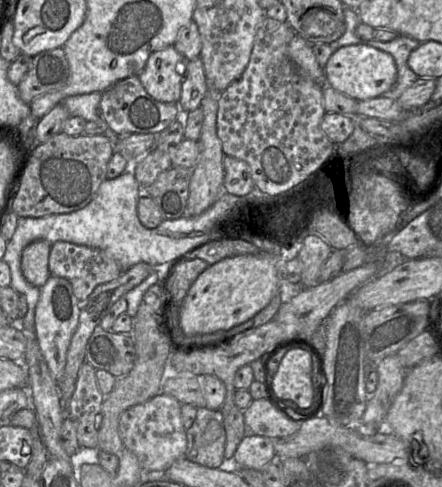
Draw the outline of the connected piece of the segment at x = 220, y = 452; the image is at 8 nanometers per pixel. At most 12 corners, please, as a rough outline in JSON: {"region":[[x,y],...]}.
{"region":[[198,407],[184,456],[209,468],[225,461],[220,410]]}

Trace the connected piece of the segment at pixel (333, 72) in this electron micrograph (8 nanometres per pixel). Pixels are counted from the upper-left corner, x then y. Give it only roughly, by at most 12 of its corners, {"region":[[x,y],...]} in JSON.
{"region":[[363,44],[335,50],[329,86],[357,101],[387,93],[389,53]]}

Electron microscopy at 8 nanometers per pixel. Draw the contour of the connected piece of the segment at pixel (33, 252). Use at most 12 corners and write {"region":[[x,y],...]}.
{"region":[[36,240],[21,255],[27,282],[41,288],[49,279],[51,244]]}

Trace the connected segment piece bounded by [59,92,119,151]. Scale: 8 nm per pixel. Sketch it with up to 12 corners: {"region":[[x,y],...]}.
{"region":[[100,92],[70,96],[62,100],[70,116],[97,123],[110,138],[115,151],[119,136],[99,111]]}

